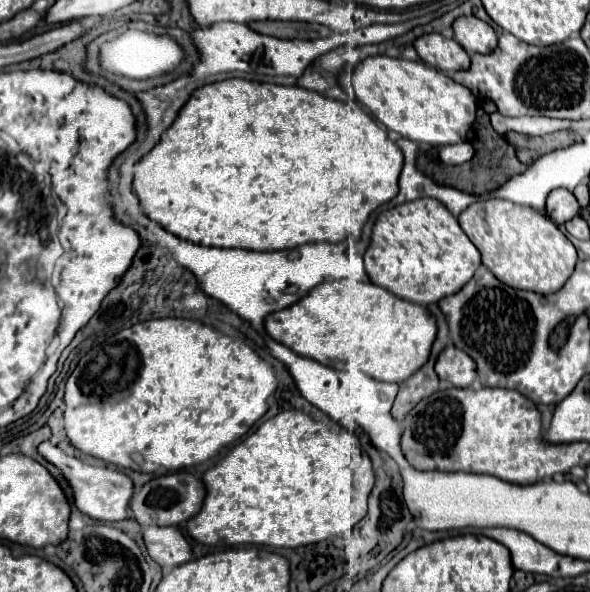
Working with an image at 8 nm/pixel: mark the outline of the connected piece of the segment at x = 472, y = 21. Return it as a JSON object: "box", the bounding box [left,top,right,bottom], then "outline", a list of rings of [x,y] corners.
{"box":[452,16,498,54],"outline":[[[460,16],[454,20],[452,28],[454,28],[454,40],[468,54],[472,54],[472,52],[486,54],[486,52],[494,50],[494,44],[498,42],[492,26],[488,26],[486,22],[482,22],[476,16]]]}

